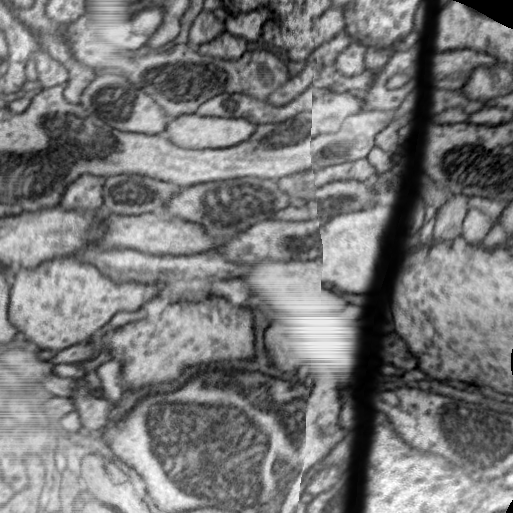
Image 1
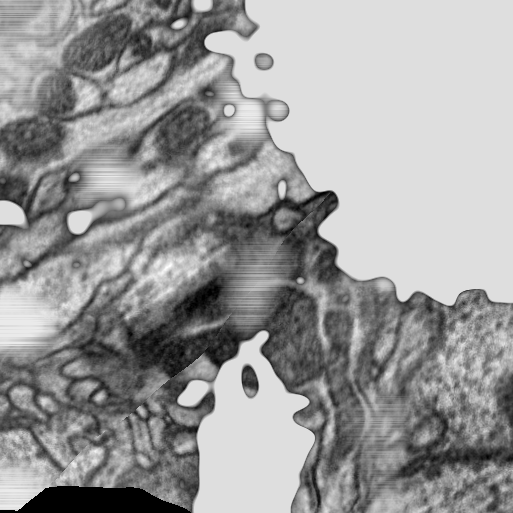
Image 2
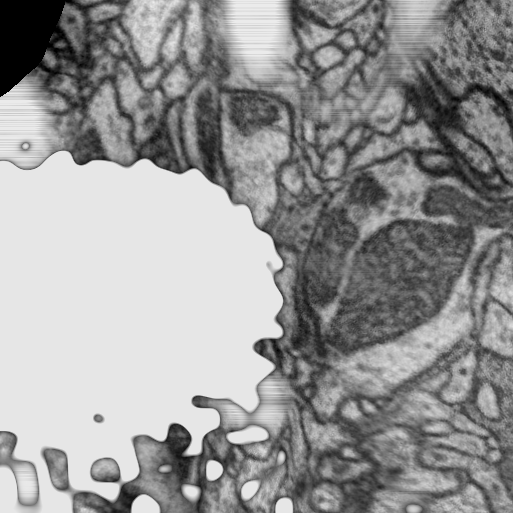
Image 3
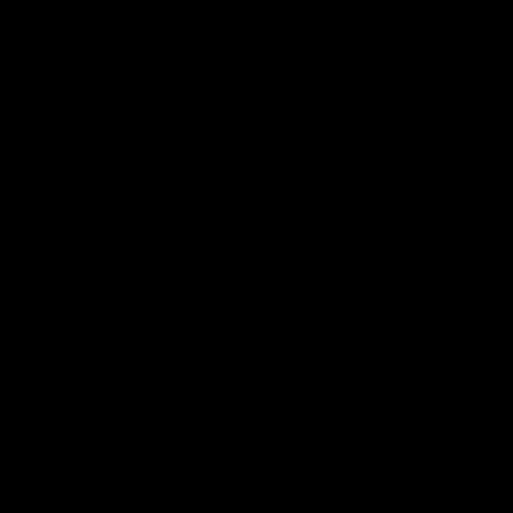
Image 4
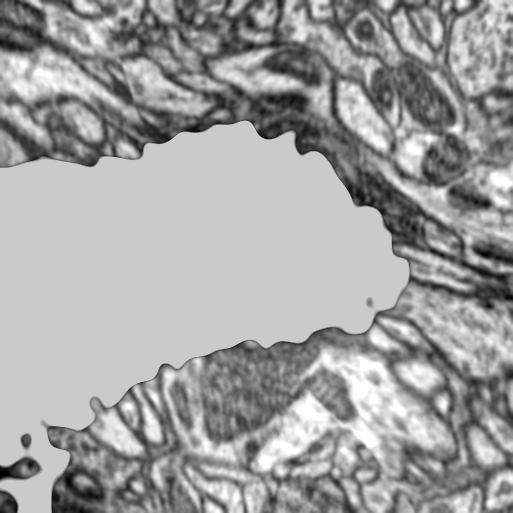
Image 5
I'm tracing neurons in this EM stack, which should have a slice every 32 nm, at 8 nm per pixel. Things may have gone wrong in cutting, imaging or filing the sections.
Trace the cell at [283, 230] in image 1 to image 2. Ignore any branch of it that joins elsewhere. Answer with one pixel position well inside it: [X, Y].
[222, 152]

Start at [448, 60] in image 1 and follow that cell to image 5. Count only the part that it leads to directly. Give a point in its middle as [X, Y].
[113, 7]

